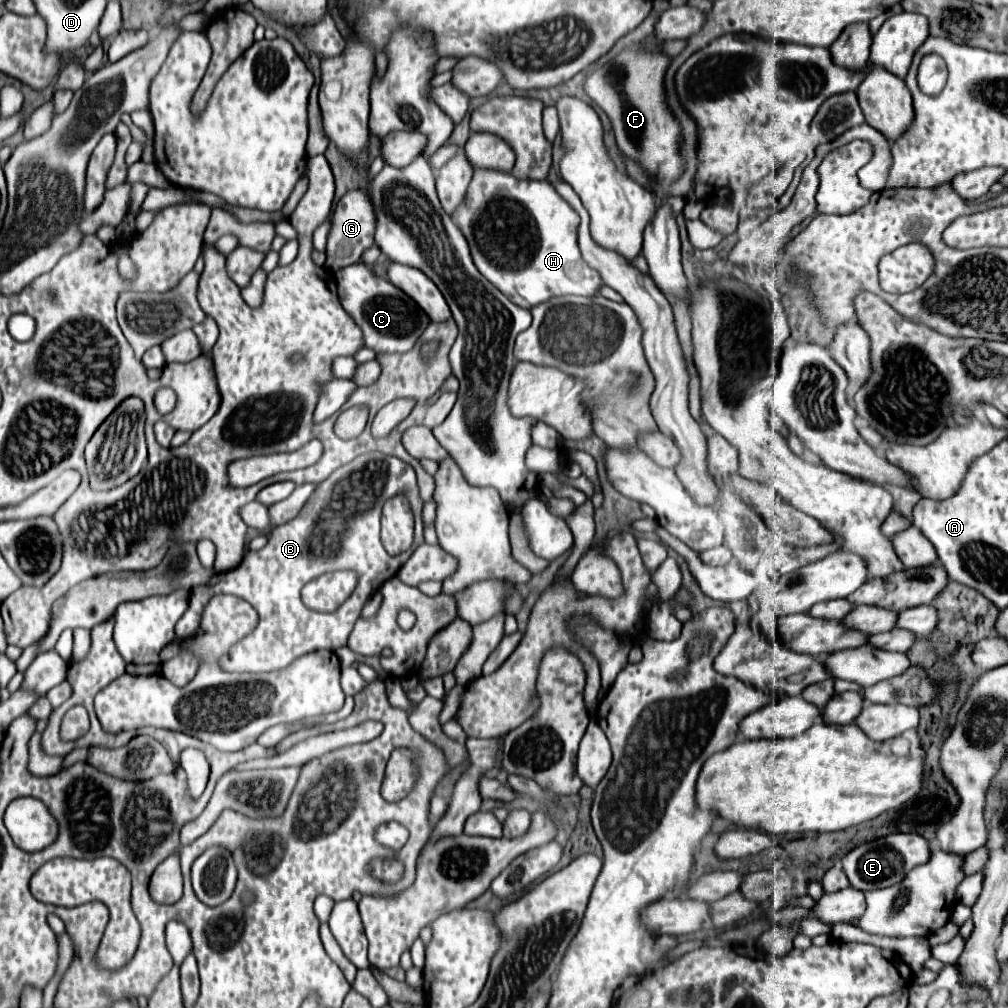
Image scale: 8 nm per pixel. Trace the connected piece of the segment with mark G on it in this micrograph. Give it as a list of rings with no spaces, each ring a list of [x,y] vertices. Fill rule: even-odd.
[[[352,190],[340,198],[330,218],[330,232],[326,244],[326,268],[336,272],[338,268],[356,264],[366,248],[374,244],[374,208],[366,190]]]

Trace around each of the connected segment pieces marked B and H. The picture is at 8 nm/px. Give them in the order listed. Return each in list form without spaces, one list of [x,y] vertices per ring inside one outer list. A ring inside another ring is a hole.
[[[362,454],[346,466],[334,470],[322,484],[316,486],[310,500],[304,504],[300,514],[290,522],[274,528],[270,542],[254,552],[250,550],[242,562],[228,572],[218,572],[210,584],[196,586],[190,594],[190,606],[176,624],[176,638],[186,638],[194,634],[200,626],[202,610],[208,600],[216,594],[242,596],[254,606],[260,616],[258,626],[232,650],[232,664],[222,664],[230,672],[270,672],[288,666],[294,658],[314,652],[314,650],[336,650],[346,646],[346,640],[360,618],[360,610],[366,600],[398,572],[412,552],[424,544],[422,536],[422,500],[418,496],[416,474],[406,462],[384,456],[384,454]],[[404,494],[416,522],[414,544],[408,552],[400,556],[390,556],[380,542],[380,512],[384,500]],[[352,510],[362,510],[352,516]],[[336,530],[340,540],[336,542]],[[338,548],[338,552],[336,552]],[[330,570],[354,570],[358,574],[358,584],[350,598],[346,598],[336,612],[322,614],[306,608],[300,600],[300,590],[306,582],[314,580]]]
[[[474,170],[466,200],[454,214],[454,222],[462,230],[472,260],[480,274],[490,280],[504,296],[522,308],[532,308],[554,296],[594,296],[602,286],[598,272],[586,266],[578,248],[578,214],[554,190],[548,180],[518,180],[498,170]]]

